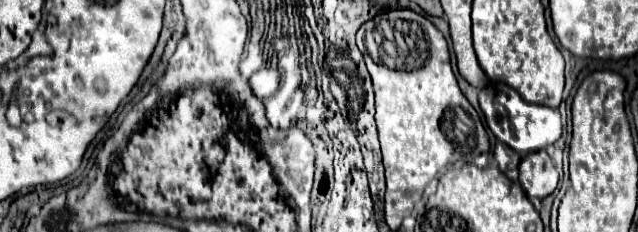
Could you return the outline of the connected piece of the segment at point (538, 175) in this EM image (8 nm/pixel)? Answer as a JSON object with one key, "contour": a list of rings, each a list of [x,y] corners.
{"contour":[[[546,151],[528,153],[518,166],[518,183],[528,197],[544,199],[558,187],[558,171]]]}

